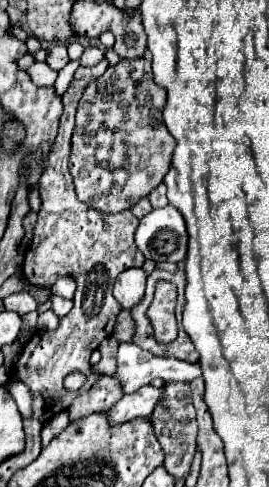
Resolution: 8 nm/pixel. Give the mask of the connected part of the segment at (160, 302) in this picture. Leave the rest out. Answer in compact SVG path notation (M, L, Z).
M167 281L157 283L153 302L147 310L147 318L151 320L155 338L163 344L173 342L178 335L174 314L176 299L177 291L174 284Z

